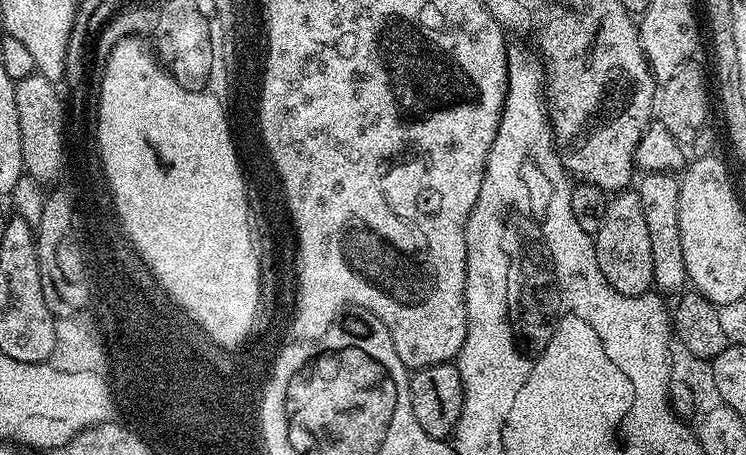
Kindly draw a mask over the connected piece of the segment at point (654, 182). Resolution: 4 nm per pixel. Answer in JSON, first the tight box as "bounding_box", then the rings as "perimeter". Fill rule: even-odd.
{"bounding_box":[638,172,689,293],"perimeter":[[[649,172],[641,177],[638,191],[642,202],[642,212],[646,214],[646,226],[650,229],[650,250],[654,250],[653,285],[657,289],[660,287],[661,293],[683,293],[689,283],[689,278],[686,258],[682,258],[682,234],[678,230],[679,179],[671,172]]]}

